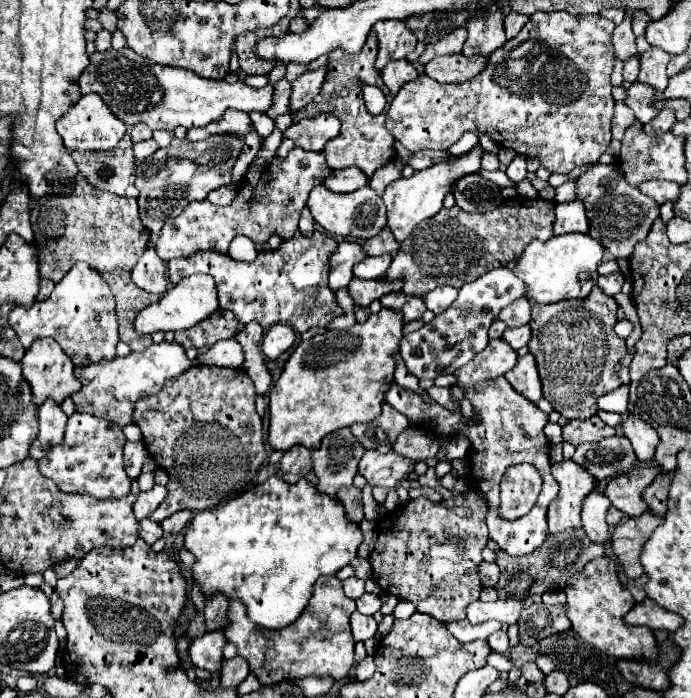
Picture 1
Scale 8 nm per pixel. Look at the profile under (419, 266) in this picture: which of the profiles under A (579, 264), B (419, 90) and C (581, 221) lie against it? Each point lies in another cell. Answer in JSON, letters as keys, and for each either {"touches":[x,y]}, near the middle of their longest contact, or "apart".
{"A":{"touches":[532,241]},"B":"apart","C":{"touches":[555,220]}}

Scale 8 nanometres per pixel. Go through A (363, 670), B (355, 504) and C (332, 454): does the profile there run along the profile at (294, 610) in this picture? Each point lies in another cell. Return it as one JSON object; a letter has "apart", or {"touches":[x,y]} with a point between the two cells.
{"A":"apart","B":{"touches":[345,513]},"C":{"touches":[324,493]}}

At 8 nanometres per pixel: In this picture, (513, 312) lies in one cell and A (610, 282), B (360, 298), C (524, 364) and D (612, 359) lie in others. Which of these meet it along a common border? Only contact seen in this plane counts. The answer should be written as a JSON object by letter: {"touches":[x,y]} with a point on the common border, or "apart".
{"A":"apart","B":"apart","C":"apart","D":{"touches":[530,315]}}

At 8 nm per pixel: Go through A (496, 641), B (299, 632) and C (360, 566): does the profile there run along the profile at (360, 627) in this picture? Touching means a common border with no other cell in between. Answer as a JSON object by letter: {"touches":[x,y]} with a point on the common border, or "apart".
{"A":"apart","B":{"touches":[350,626]},"C":"apart"}

